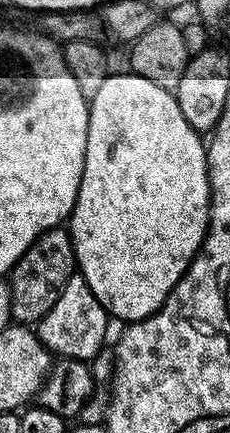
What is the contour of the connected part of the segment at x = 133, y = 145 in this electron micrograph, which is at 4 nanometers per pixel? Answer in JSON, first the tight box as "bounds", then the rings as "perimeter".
{"bounds":[70,73,210,324],"perimeter":[[[109,73],[106,81],[98,89],[98,93],[94,93],[94,97],[88,104],[88,132],[86,133],[86,153],[84,154],[84,168],[82,169],[82,177],[78,185],[78,197],[74,201],[74,209],[70,216],[70,234],[72,237],[72,244],[74,245],[74,253],[76,254],[76,266],[78,273],[86,281],[86,285],[90,285],[90,290],[94,292],[94,297],[98,297],[98,301],[108,310],[109,316],[113,320],[124,319],[125,324],[138,323],[142,319],[149,319],[156,311],[160,310],[162,304],[166,301],[166,297],[170,297],[170,293],[174,289],[174,285],[178,285],[178,281],[186,273],[186,269],[192,266],[192,259],[196,256],[197,251],[200,250],[201,245],[204,244],[204,235],[208,231],[208,206],[210,205],[210,185],[208,184],[208,153],[206,150],[206,143],[200,139],[201,132],[195,131],[191,125],[186,121],[186,117],[182,117],[182,109],[178,109],[178,101],[175,94],[169,88],[162,85],[154,85],[154,81],[146,81],[146,77],[135,73],[127,73],[128,75],[116,75],[116,73]]]}

